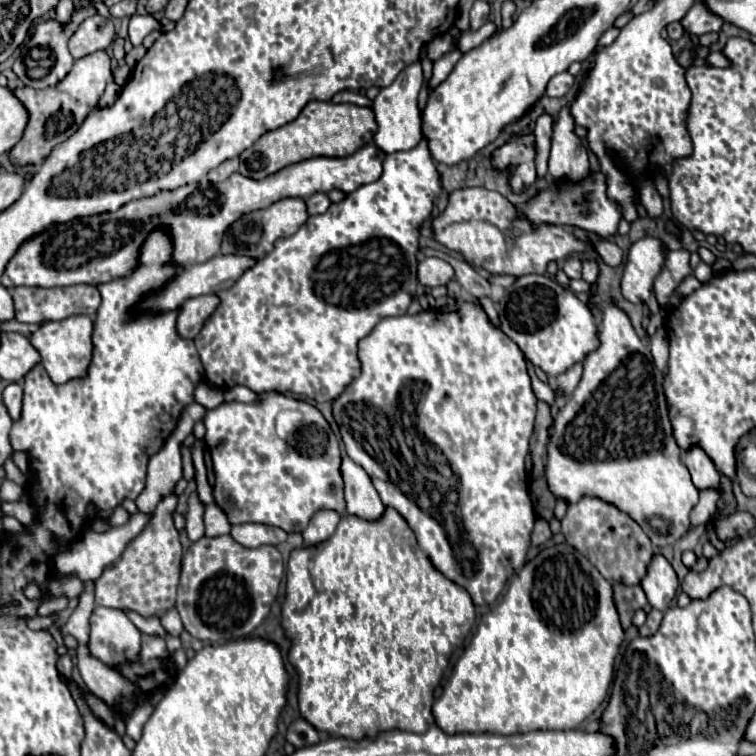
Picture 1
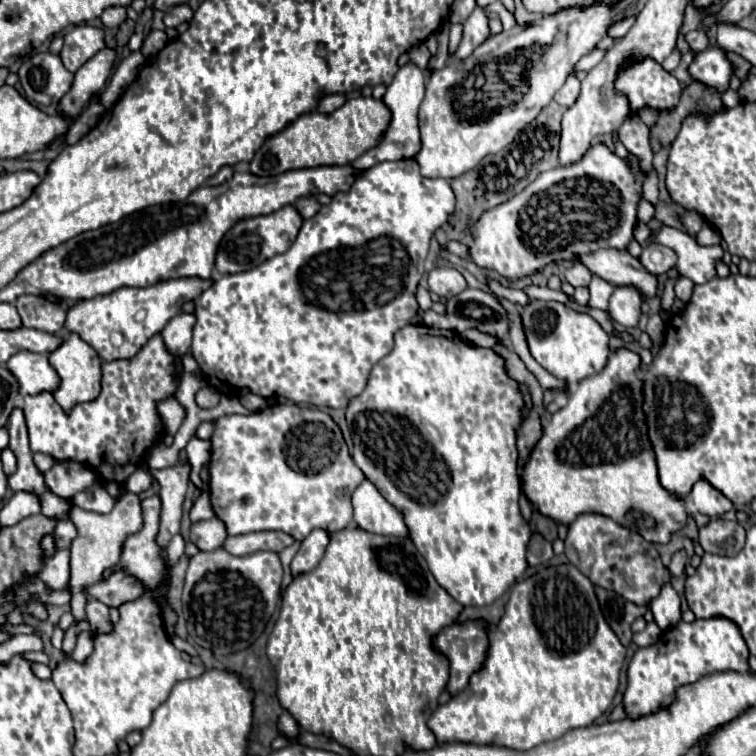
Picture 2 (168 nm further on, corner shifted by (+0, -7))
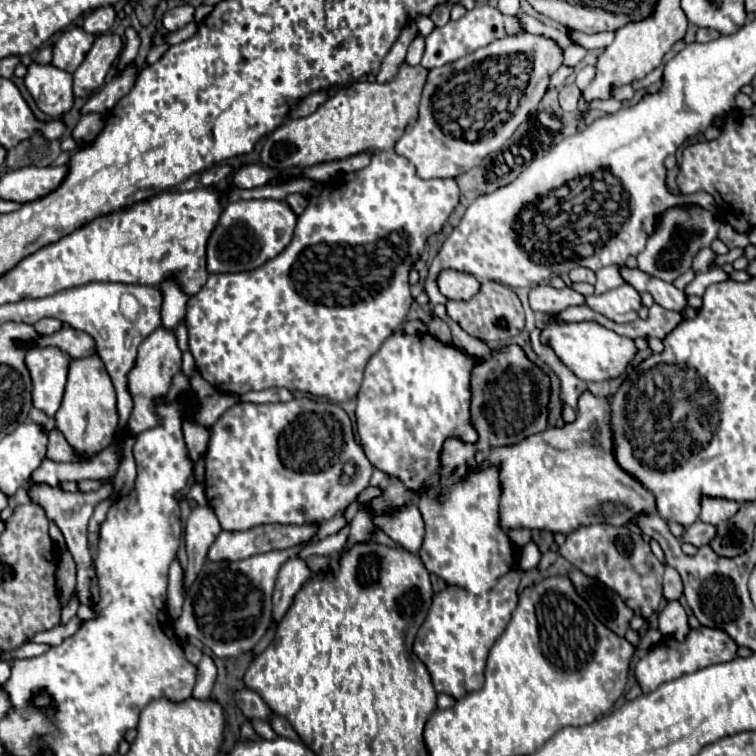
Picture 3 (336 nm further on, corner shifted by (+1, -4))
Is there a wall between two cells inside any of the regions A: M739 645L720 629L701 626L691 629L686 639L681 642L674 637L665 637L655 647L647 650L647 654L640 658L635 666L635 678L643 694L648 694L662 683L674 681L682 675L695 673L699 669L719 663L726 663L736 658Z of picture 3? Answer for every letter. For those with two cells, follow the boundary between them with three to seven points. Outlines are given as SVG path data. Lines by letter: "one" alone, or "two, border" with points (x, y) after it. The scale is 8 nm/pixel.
A: one

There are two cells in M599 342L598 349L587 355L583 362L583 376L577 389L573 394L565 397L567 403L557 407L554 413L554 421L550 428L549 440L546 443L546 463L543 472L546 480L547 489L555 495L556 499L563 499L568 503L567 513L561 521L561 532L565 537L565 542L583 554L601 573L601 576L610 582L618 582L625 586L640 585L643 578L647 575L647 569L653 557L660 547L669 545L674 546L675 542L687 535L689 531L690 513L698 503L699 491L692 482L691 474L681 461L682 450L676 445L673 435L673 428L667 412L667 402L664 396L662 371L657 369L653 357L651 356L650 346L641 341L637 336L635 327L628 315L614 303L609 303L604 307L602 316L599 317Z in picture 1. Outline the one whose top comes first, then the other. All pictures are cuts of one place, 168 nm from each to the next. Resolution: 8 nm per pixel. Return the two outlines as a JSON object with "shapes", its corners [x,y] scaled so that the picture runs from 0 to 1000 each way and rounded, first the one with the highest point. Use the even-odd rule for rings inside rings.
{"shapes":[[[[806,401],[791,425],[794,456],[770,478],[771,497],[763,515],[747,525],[750,533],[745,538],[742,533],[733,546],[718,624],[724,647],[751,667],[763,665],[774,656],[808,665],[841,689],[865,725],[877,728],[873,726],[877,721],[888,725],[911,702],[913,679],[923,665],[925,649],[901,610],[902,595],[893,585],[878,524],[878,495],[869,488],[858,455],[843,444],[821,407]]],[[[774,656],[766,664],[751,669],[741,692],[747,717],[771,733],[802,769],[827,775],[847,774],[870,726],[865,725],[841,689],[835,688],[813,668],[788,657]]]]}

